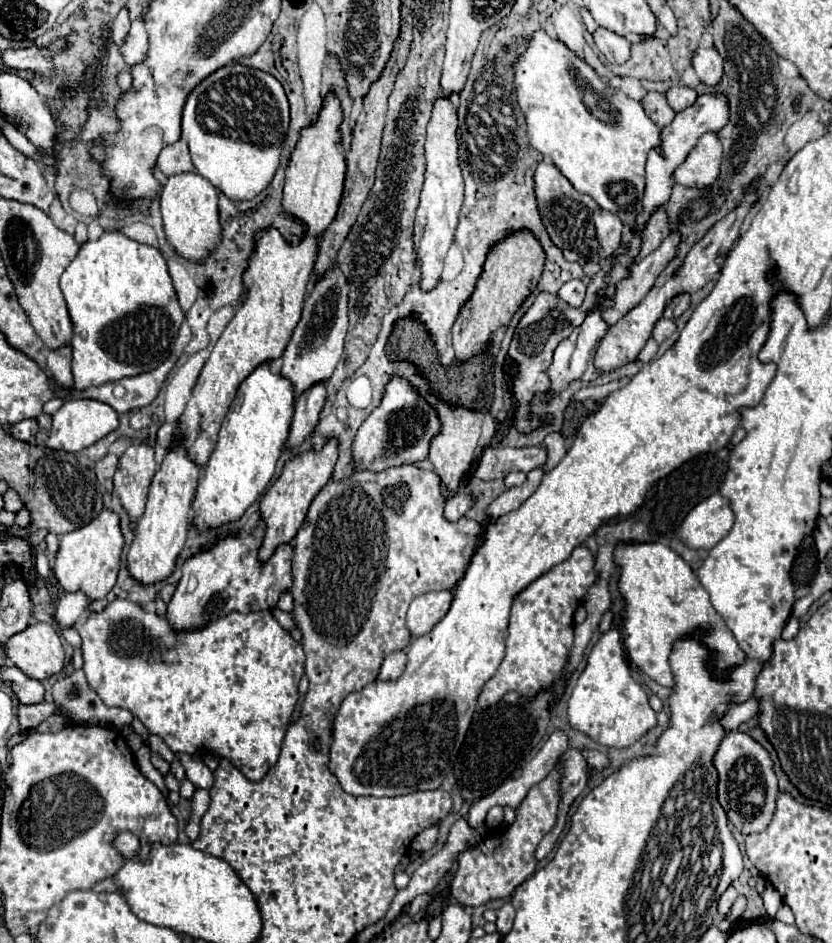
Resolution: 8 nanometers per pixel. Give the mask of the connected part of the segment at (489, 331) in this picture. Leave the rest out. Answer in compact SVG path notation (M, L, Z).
M510 232L502 244L494 244L486 254L486 264L482 266L482 276L474 286L470 300L460 308L458 318L452 328L452 342L456 350L456 362L462 362L470 356L476 356L486 350L492 334L510 322L518 306L528 298L528 294L536 288L542 268L544 268L544 248L538 244L538 238L532 232Z

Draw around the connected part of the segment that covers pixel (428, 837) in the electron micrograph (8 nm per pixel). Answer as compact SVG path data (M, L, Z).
M438 824L428 826L424 832L420 832L420 834L414 838L412 848L414 848L414 850L418 850L418 852L426 852L426 850L430 850L430 848L436 844L438 832L440 832L440 830L438 830Z

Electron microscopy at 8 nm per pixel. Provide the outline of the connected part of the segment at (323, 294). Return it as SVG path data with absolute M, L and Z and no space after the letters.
M336 262L322 276L318 276L312 288L308 290L302 318L282 354L282 368L280 368L280 374L294 384L296 394L302 394L312 384L328 380L332 376L342 356L344 338L348 330L348 294L350 294L350 284L346 276L342 276L342 270L338 268Z

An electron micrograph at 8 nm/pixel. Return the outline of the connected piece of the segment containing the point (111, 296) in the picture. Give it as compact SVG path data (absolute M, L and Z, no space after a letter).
M104 230L104 234L98 240L88 240L80 246L76 258L70 262L70 266L64 270L64 274L60 278L60 288L62 288L62 294L66 298L70 320L74 326L74 332L72 332L72 376L74 376L74 386L78 390L84 390L90 386L100 386L106 382L116 382L116 380L122 380L126 376L138 376L142 372L150 372L150 370L158 368L168 358L168 354L172 352L172 346L178 338L178 330L184 322L184 312L176 300L176 292L174 292L174 286L172 286L172 280L170 280L170 274L168 274L168 268L166 268L166 262L162 258L160 250L146 246L146 244L140 244L140 242L124 236L122 232Z

